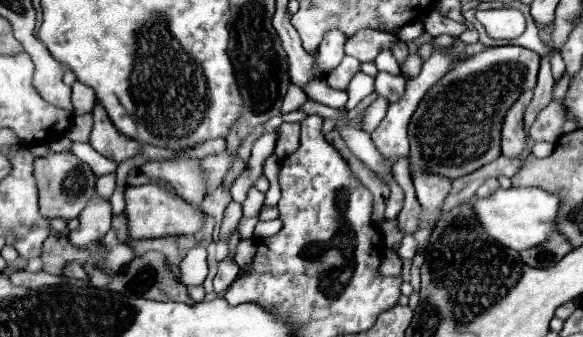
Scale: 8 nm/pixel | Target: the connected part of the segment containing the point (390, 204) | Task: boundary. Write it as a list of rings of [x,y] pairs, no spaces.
[[[389,180],[387,186],[391,188],[391,194],[389,194],[389,200],[387,200],[387,208],[385,208],[385,218],[393,220],[397,218],[399,210],[403,208],[403,190],[395,184],[395,180]]]

